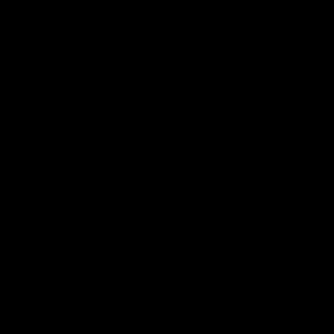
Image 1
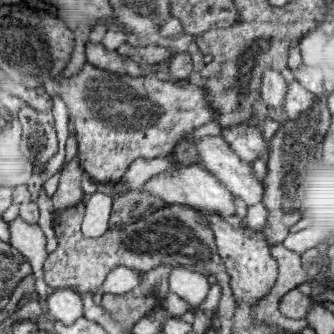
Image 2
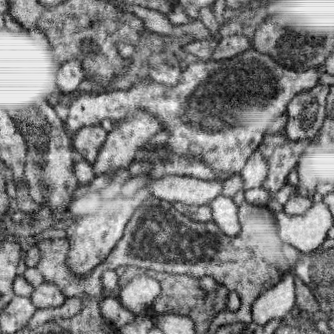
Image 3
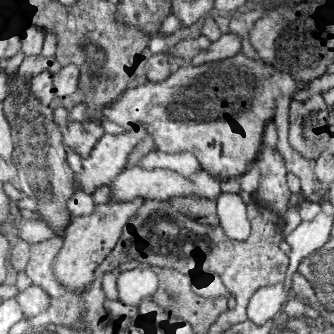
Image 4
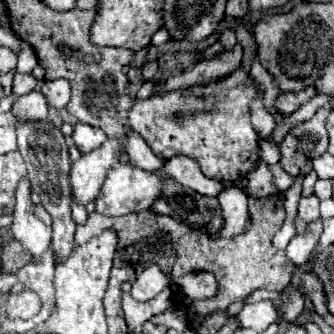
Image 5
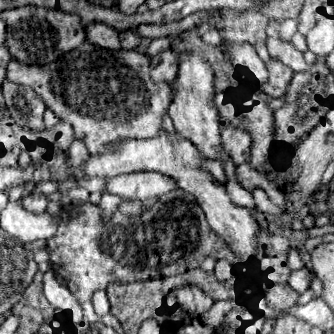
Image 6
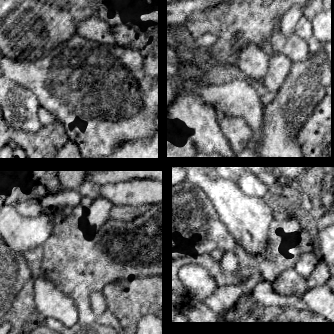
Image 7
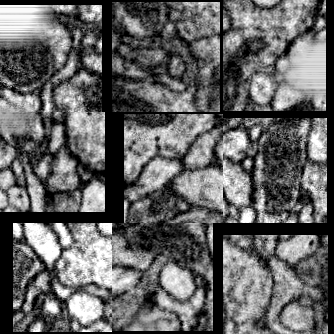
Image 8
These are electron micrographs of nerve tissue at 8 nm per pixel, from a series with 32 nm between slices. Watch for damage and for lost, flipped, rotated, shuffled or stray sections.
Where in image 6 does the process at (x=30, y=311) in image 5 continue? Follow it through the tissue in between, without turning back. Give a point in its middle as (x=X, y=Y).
(x=281, y=297)

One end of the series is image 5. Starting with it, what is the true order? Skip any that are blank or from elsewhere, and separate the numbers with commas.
5, 8, 2, 4, 3, 7, 6

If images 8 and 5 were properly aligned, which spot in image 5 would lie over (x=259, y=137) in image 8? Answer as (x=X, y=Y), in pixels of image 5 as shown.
(x=63, y=131)

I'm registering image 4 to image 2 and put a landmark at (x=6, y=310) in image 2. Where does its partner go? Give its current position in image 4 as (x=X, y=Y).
(x=320, y=306)

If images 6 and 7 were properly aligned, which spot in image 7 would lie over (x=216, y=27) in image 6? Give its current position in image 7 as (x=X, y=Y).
(x=216, y=28)

